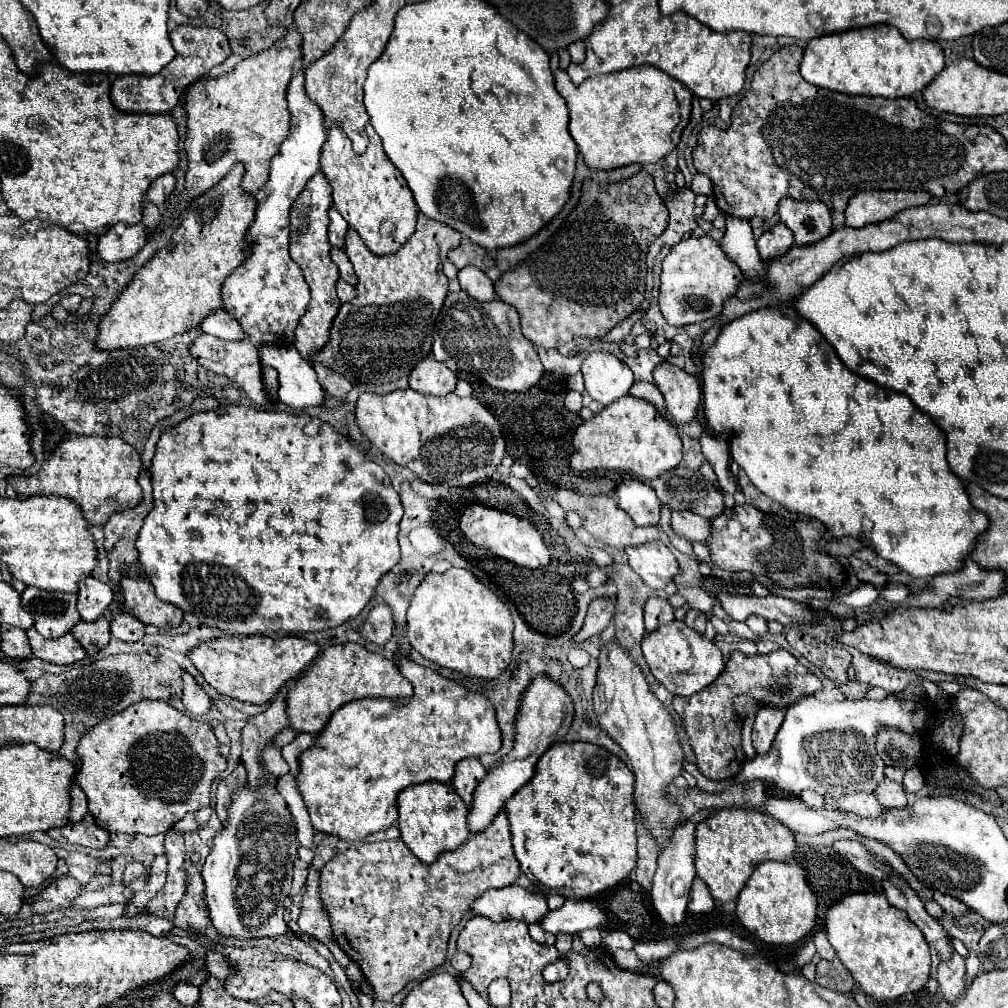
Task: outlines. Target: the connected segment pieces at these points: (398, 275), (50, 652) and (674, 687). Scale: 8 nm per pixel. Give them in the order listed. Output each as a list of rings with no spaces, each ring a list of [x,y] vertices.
[[[423,213],[417,215],[417,229],[409,237],[403,247],[395,255],[375,255],[363,245],[361,237],[355,229],[347,229],[345,235],[345,253],[349,255],[349,261],[355,267],[355,273],[359,277],[357,283],[357,297],[349,303],[343,303],[333,327],[331,327],[331,339],[321,349],[321,353],[313,355],[309,361],[327,361],[333,369],[343,373],[345,377],[351,377],[353,385],[359,383],[389,383],[397,381],[403,375],[409,375],[417,361],[429,357],[431,343],[433,343],[433,327],[435,319],[441,311],[441,305],[445,301],[445,289],[449,293],[449,279],[443,275],[443,261],[447,259],[447,253],[451,247],[457,247],[461,241],[461,233],[451,229],[445,223],[439,223],[435,219],[425,217]]]
[[[29,629],[27,631],[29,643],[31,643],[31,651],[35,657],[47,661],[47,663],[55,663],[55,665],[71,665],[75,661],[85,659],[85,649],[79,645],[79,641],[67,633],[59,639],[45,639],[37,633],[37,629]]]
[[[673,621],[671,625],[659,627],[653,635],[647,635],[643,639],[643,655],[655,679],[665,685],[673,695],[681,697],[689,697],[705,689],[725,669],[725,661],[719,647],[713,641],[705,639],[701,633],[689,629],[683,621]]]

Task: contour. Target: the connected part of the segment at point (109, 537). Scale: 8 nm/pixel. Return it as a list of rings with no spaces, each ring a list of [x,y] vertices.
[[[143,467],[139,473],[139,485],[143,489],[143,501],[137,507],[125,509],[115,513],[105,525],[105,549],[109,553],[109,577],[111,583],[119,581],[127,567],[133,567],[137,561],[137,533],[143,525],[143,519],[153,509],[153,495],[151,495],[151,471]]]

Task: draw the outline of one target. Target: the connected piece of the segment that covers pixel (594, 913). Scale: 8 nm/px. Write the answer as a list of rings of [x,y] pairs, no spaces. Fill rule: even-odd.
[[[567,899],[561,909],[549,911],[547,917],[541,921],[543,929],[549,933],[579,933],[591,927],[605,927],[609,925],[609,917],[595,901],[577,901]]]

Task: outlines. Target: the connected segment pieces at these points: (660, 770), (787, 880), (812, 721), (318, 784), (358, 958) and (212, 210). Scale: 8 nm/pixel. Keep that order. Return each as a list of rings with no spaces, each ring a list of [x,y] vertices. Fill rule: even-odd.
[[[607,645],[599,655],[599,673],[593,693],[595,715],[603,731],[613,737],[629,755],[635,773],[635,801],[637,809],[645,815],[643,825],[657,839],[661,847],[669,845],[673,829],[679,825],[679,807],[665,799],[665,785],[679,773],[683,763],[683,749],[677,741],[677,729],[663,703],[649,691],[649,685],[621,645]]]
[[[763,861],[755,867],[737,899],[737,917],[747,931],[771,945],[793,945],[807,937],[817,919],[817,897],[805,881],[805,871],[799,865]]]
[[[889,695],[883,701],[871,701],[871,699],[859,699],[859,701],[839,701],[839,703],[823,703],[819,699],[811,697],[801,697],[793,705],[787,707],[787,715],[783,725],[779,727],[775,741],[769,749],[769,753],[755,755],[753,759],[747,759],[743,767],[739,769],[737,777],[733,783],[747,783],[761,779],[765,783],[777,785],[785,793],[799,795],[803,789],[815,789],[821,795],[831,795],[831,797],[843,797],[843,793],[873,793],[873,789],[883,781],[885,777],[885,763],[881,757],[875,753],[875,729],[879,725],[891,725],[897,729],[903,729],[905,733],[917,733],[923,729],[923,723],[927,721],[927,711],[913,703],[913,701],[899,701],[893,695]]]
[[[407,657],[399,659],[399,669],[413,685],[413,697],[407,699],[357,699],[345,703],[317,735],[315,745],[299,755],[297,789],[311,815],[315,831],[335,835],[343,841],[363,839],[369,833],[383,831],[397,821],[397,793],[423,781],[447,783],[453,777],[455,763],[465,757],[497,753],[501,747],[501,729],[491,701],[463,685],[441,677],[429,667],[421,667]]]
[[[503,809],[483,833],[471,835],[467,843],[455,851],[441,853],[431,865],[421,863],[401,839],[349,847],[347,851],[337,853],[319,871],[319,897],[325,905],[325,911],[329,913],[333,939],[351,957],[351,961],[361,967],[375,999],[389,1001],[405,987],[405,983],[433,971],[445,961],[451,929],[463,919],[481,893],[515,883],[519,873],[519,861],[515,859],[511,845],[509,819],[507,811]]]
[[[237,163],[231,167],[231,171],[213,185],[209,191],[205,191],[201,197],[195,197],[189,211],[183,217],[183,223],[175,229],[169,245],[165,245],[151,261],[147,261],[127,283],[123,293],[117,297],[117,301],[111,305],[109,313],[103,317],[99,325],[99,349],[123,349],[123,347],[137,347],[143,343],[157,343],[163,339],[169,339],[177,333],[189,331],[197,327],[207,315],[221,311],[221,287],[225,277],[233,273],[235,267],[239,267],[245,261],[245,249],[247,249],[247,229],[255,219],[255,197],[247,193],[241,187],[245,165]]]

